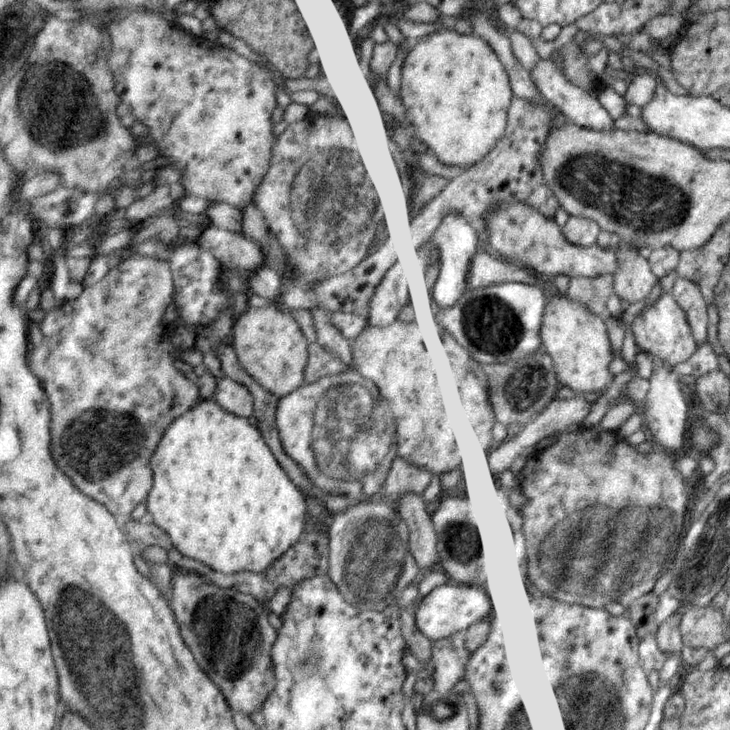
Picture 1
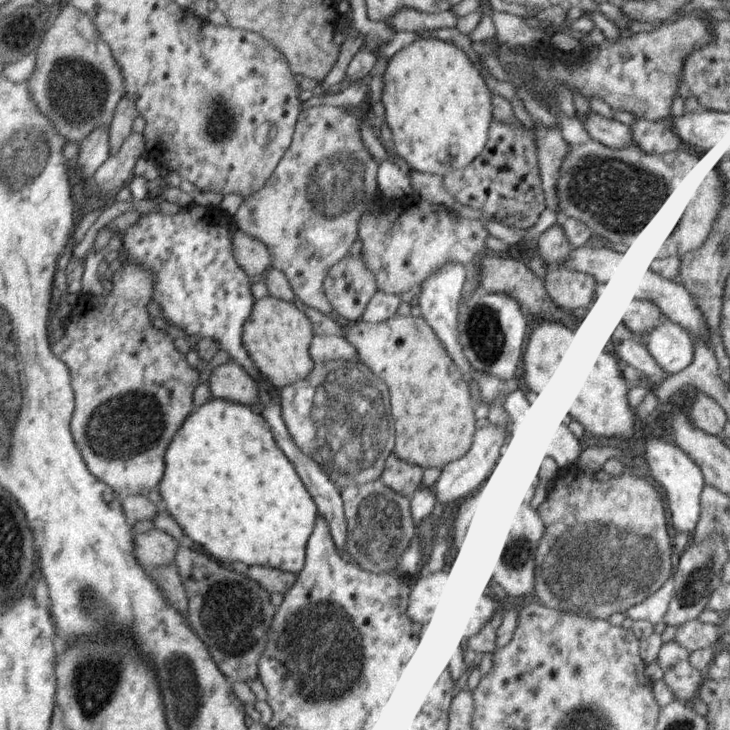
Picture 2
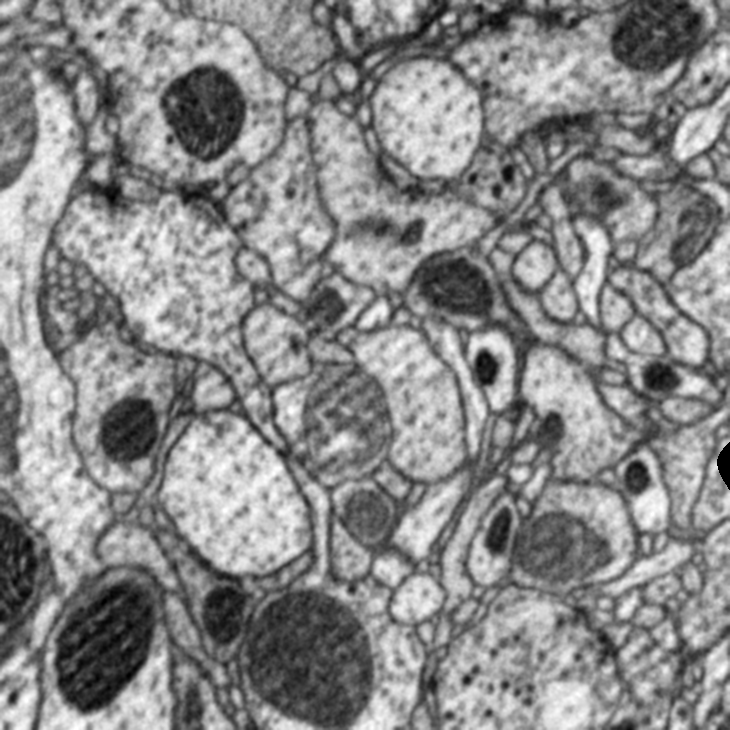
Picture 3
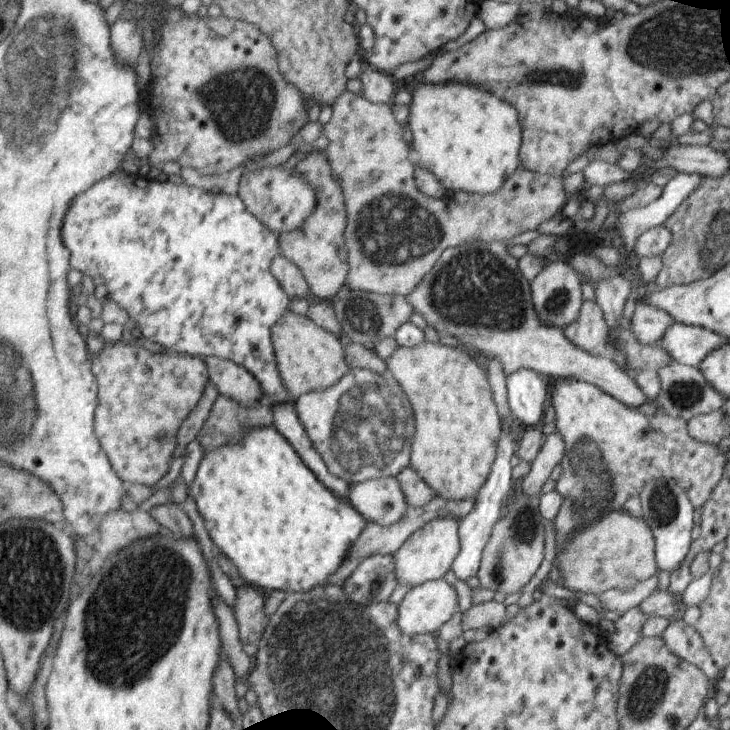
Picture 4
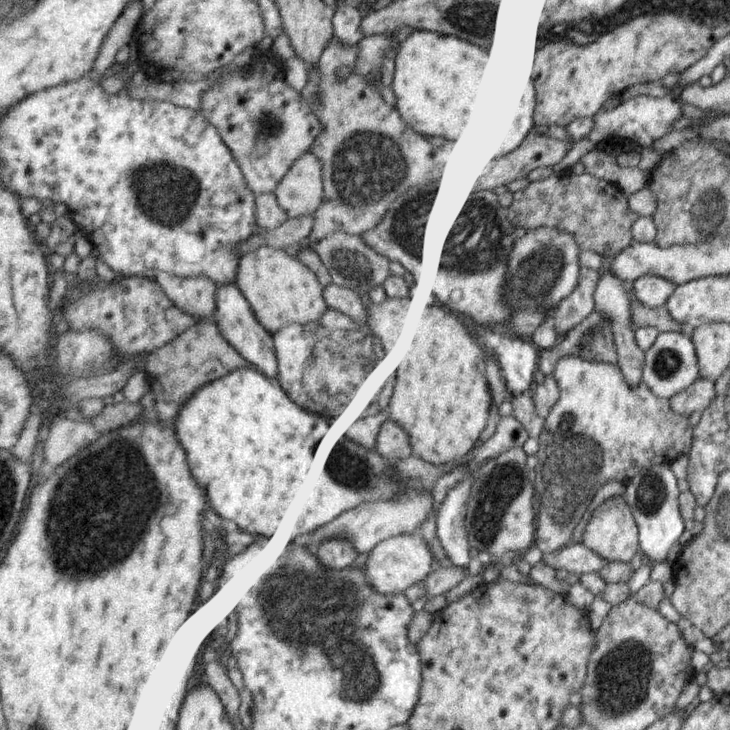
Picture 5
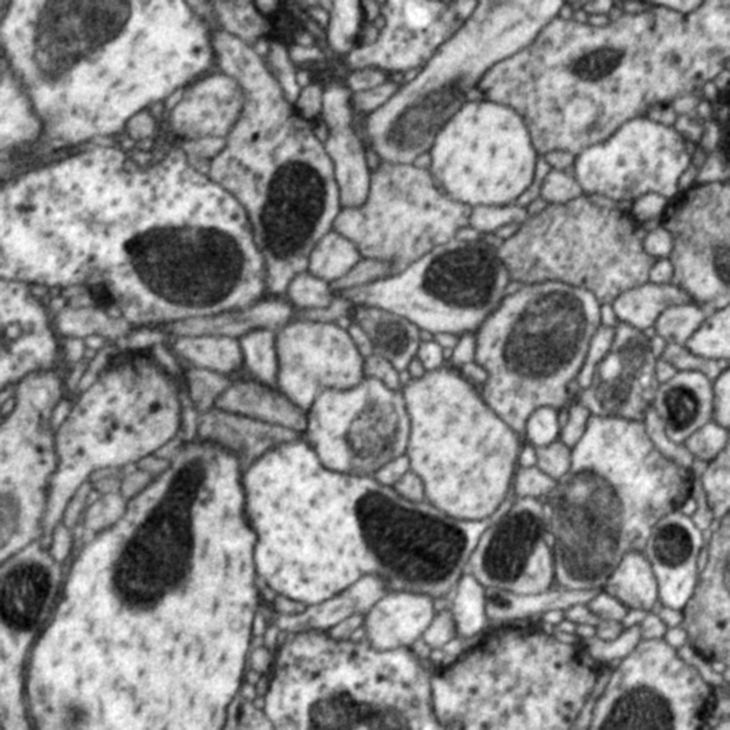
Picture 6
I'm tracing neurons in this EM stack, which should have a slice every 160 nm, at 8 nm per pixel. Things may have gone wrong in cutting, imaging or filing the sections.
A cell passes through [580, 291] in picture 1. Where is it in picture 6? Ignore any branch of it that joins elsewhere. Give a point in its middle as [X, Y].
[600, 343]

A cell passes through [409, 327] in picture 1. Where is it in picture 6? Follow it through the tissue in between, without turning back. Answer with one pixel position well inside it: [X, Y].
[467, 454]

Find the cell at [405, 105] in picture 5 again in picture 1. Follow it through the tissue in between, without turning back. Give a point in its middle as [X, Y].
[456, 89]

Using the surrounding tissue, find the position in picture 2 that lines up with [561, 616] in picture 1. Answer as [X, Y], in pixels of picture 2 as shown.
[561, 628]

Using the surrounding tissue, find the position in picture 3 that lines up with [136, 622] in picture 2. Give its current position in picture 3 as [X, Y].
[127, 627]

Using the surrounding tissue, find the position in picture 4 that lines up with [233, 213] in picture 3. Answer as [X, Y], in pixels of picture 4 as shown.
[260, 217]

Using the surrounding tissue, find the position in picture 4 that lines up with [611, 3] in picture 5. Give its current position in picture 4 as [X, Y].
[608, 45]

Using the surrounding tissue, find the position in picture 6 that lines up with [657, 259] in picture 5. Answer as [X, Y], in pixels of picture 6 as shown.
[668, 299]

